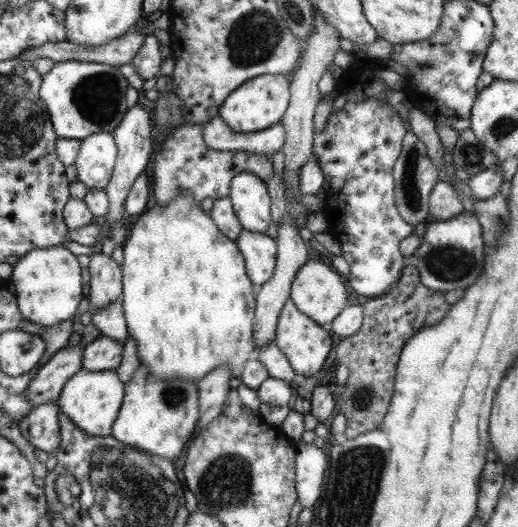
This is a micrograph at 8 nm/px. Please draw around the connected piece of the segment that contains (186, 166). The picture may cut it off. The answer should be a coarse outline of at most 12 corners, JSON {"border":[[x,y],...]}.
{"border":[[183,123],[153,154],[153,197],[196,205],[229,195],[243,171],[273,177],[271,157],[217,151]]}

